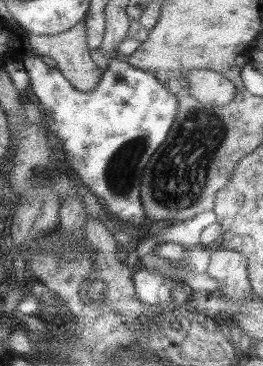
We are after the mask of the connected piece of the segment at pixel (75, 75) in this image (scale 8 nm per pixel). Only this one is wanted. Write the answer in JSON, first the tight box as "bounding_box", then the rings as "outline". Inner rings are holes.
{"bounding_box":[26,16,102,92],"outline":[[[85,16],[75,23],[72,28],[67,31],[55,35],[26,35],[27,43],[31,47],[33,56],[47,55],[53,61],[56,61],[55,67],[61,72],[61,75],[73,86],[77,91],[89,92],[95,88],[95,84],[99,82],[102,69],[97,67],[89,57],[87,44],[85,44]]]}

